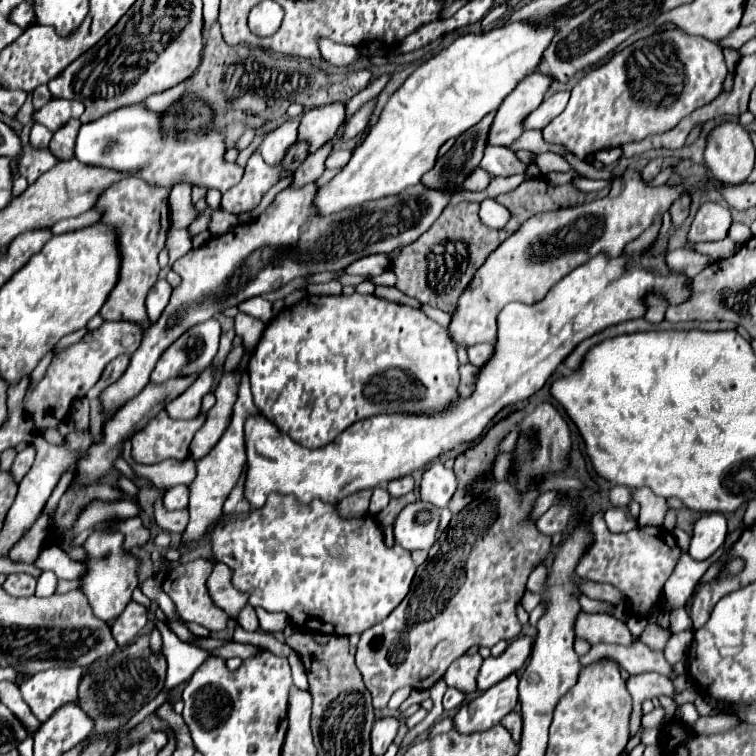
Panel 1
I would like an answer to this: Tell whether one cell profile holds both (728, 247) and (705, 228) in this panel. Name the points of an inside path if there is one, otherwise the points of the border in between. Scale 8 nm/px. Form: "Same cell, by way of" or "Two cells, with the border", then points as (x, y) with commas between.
Two cells, with the border (689, 242), (701, 243), (705, 241), (721, 241), (724, 240), (727, 236)

